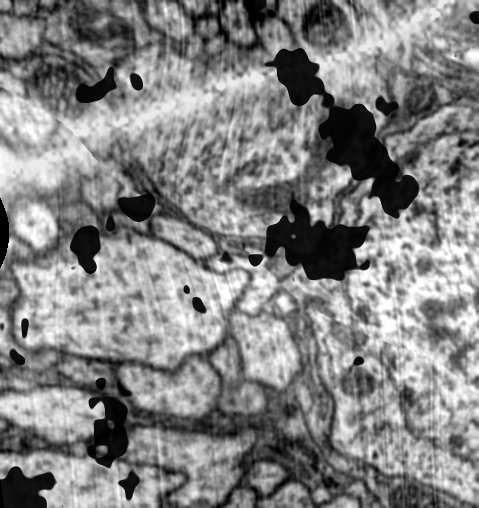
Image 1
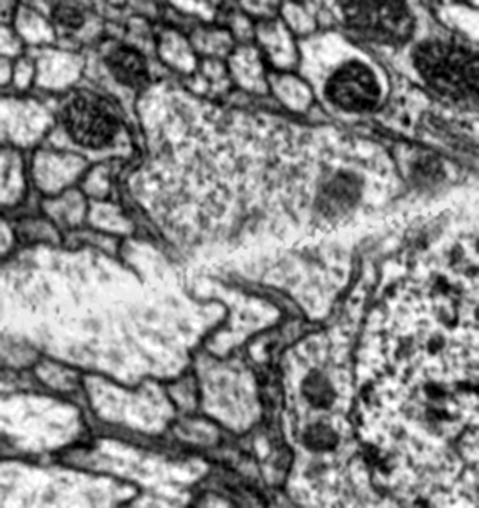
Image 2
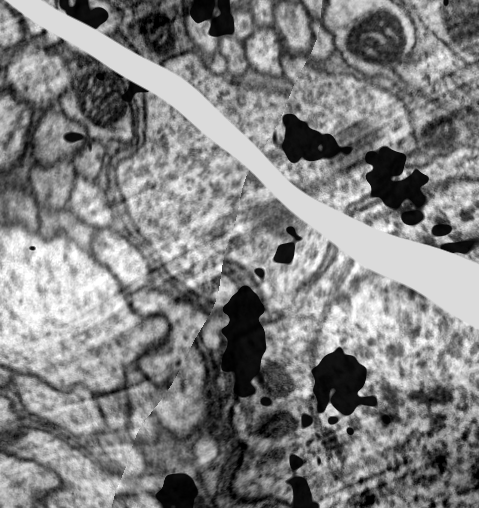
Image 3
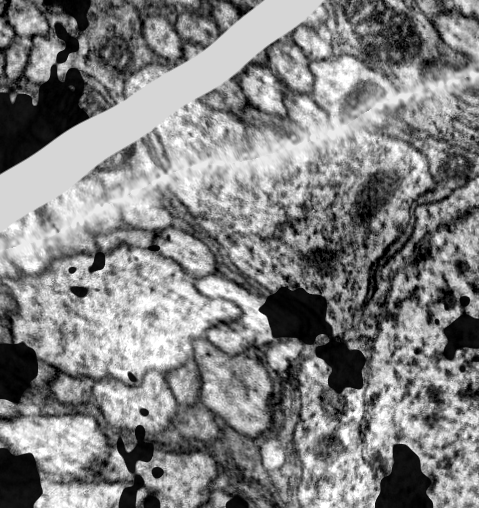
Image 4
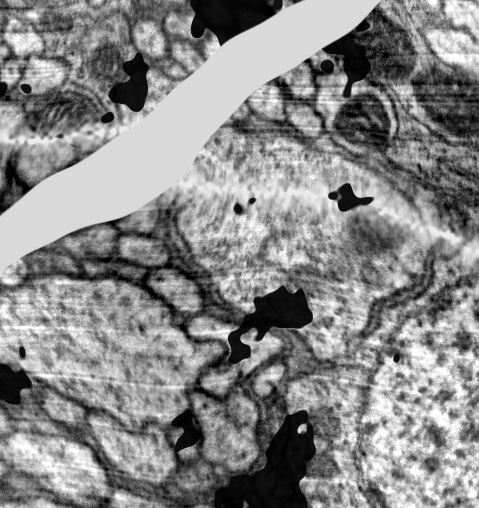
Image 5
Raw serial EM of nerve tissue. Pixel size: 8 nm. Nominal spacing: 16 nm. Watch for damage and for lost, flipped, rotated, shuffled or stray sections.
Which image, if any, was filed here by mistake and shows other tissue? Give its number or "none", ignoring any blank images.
none

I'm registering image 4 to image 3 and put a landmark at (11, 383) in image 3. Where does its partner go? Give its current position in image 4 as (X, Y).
(94, 397)

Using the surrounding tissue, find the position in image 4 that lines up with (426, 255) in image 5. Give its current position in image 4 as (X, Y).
(410, 203)

